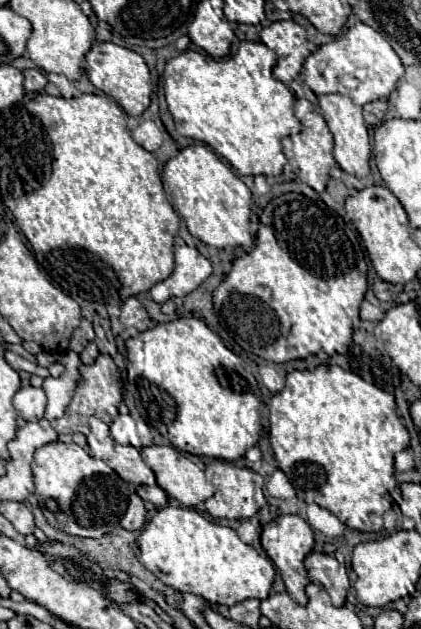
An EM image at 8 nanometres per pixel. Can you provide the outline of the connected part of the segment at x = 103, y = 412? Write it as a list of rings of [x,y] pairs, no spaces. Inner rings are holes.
[[[99,355],[93,365],[81,365],[79,373],[81,373],[81,381],[75,387],[75,395],[71,399],[71,405],[67,407],[67,411],[61,419],[53,421],[53,427],[57,429],[57,433],[83,433],[83,435],[89,435],[87,417],[95,415],[95,417],[99,417],[101,421],[105,421],[109,425],[119,415],[118,407],[119,403],[123,401],[123,397],[121,397],[118,367],[113,359],[109,355]]]

